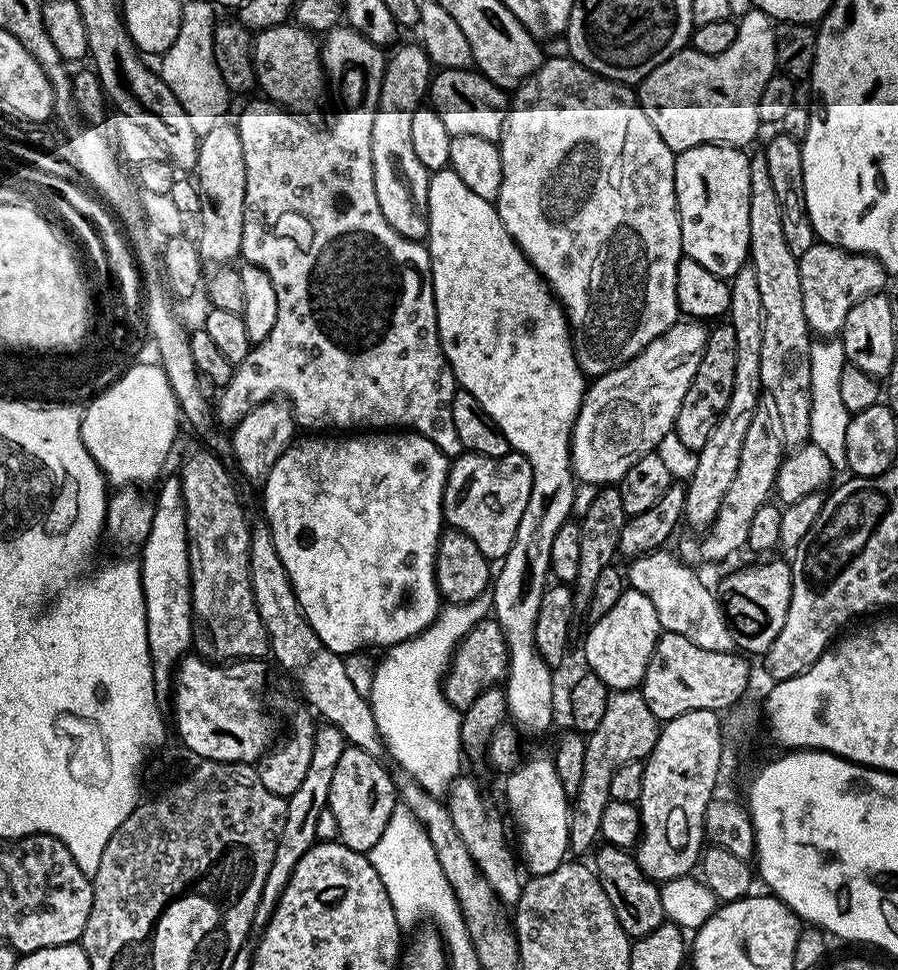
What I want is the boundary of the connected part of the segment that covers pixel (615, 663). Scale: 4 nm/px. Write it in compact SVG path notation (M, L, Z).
M625 590L612 609L591 625L584 640L584 660L587 667L609 690L627 692L643 685L646 666L654 654L654 646L661 634L658 614L646 594Z

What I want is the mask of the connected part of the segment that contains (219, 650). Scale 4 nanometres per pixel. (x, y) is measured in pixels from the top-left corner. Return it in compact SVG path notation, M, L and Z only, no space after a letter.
M204 446L190 453L178 471L192 571L194 648L209 662L264 658L270 652L250 582L252 524L236 497L231 474L230 468Z

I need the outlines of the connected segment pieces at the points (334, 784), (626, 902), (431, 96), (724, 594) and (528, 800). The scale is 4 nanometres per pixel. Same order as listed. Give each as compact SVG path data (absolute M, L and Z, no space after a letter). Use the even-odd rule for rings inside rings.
M345 747L338 766L334 766L334 778L330 782L328 809L338 821L338 840L350 850L367 853L382 838L386 822L390 822L392 812L398 806L396 787L392 781L392 772L384 769L381 761L370 758L366 750Z
M604 846L601 849L600 853L595 853L597 856L594 869L603 889L606 890L607 897L610 898L622 930L631 938L639 938L658 930L658 926L665 924L666 917L662 910L662 898L657 881L650 879L641 870L631 851L611 846Z
M466 67L437 71L428 85L427 99L452 137L474 134L478 138L499 141L504 133L510 103L509 93L490 82L479 70Z
M787 559L740 568L721 582L720 588L718 587L720 607L724 609L724 617L732 629L735 647L741 653L763 654L768 651L774 638L778 638L778 630L782 630L782 622L786 622L791 593L792 565Z
M540 756L537 758L537 760L532 760L528 765L527 764L528 761L523 766L517 768L515 772L511 773L511 775L509 775L507 779L505 779L508 781L506 781L504 784L504 796L506 799L508 799L508 808L510 811L512 811L512 820L514 823L516 823L517 830L520 831L520 848L518 844L518 852L522 857L523 867L525 869L527 869L526 867L528 867L528 872L533 876L550 874L551 871L557 870L560 864L565 862L566 857L570 852L570 849L568 847L568 818L570 815L570 797L568 797L568 795L562 790L562 782L558 778L558 770L556 769L555 763L553 763L553 761L549 759L549 757L547 760L546 757Z

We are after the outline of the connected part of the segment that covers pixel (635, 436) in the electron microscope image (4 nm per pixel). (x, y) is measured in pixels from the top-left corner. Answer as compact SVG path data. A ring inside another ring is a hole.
M677 319L671 330L654 338L654 342L650 342L650 346L646 346L646 350L639 352L630 362L610 370L604 376L595 377L587 385L580 413L572 424L572 474L580 484L615 485L624 477L626 470L638 462L640 456L657 451L667 436L669 439L676 427L682 398L686 398L686 390L690 390L698 362L702 362L708 333L709 329L699 320Z

